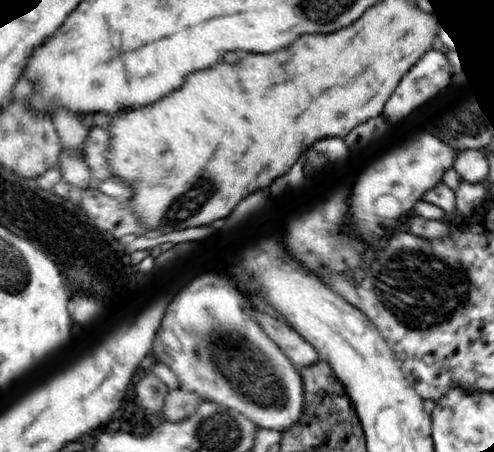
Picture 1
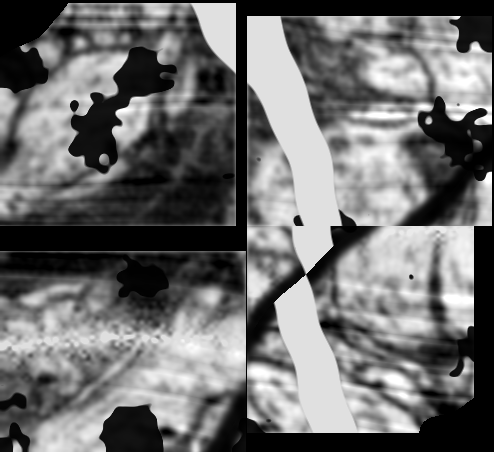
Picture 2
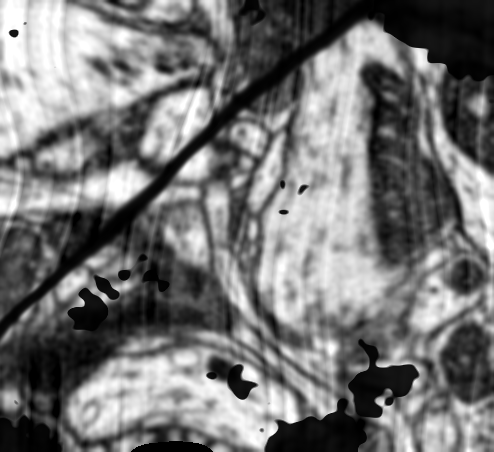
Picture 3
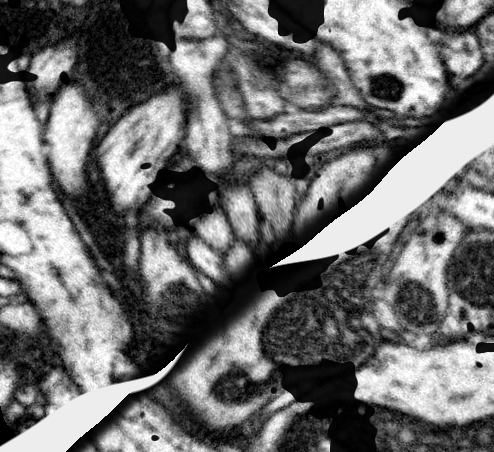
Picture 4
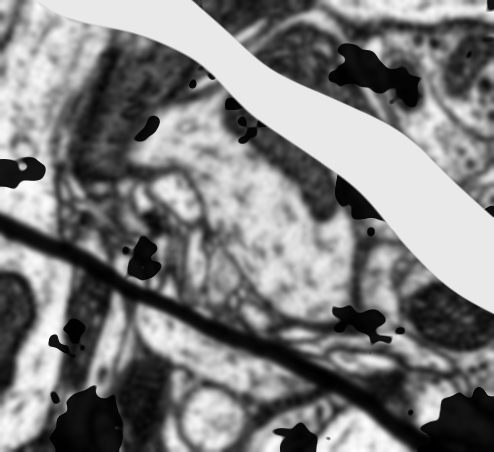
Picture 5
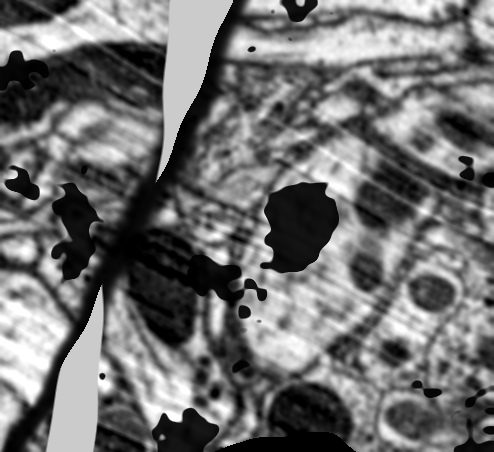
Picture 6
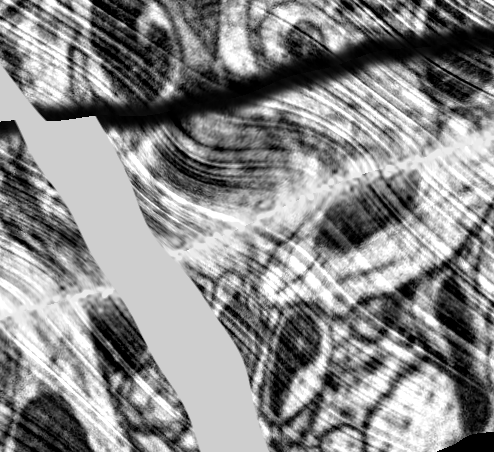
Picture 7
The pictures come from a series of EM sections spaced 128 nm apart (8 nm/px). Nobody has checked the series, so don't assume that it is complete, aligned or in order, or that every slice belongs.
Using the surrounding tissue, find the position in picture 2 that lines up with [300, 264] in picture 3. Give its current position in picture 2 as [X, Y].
[274, 185]

